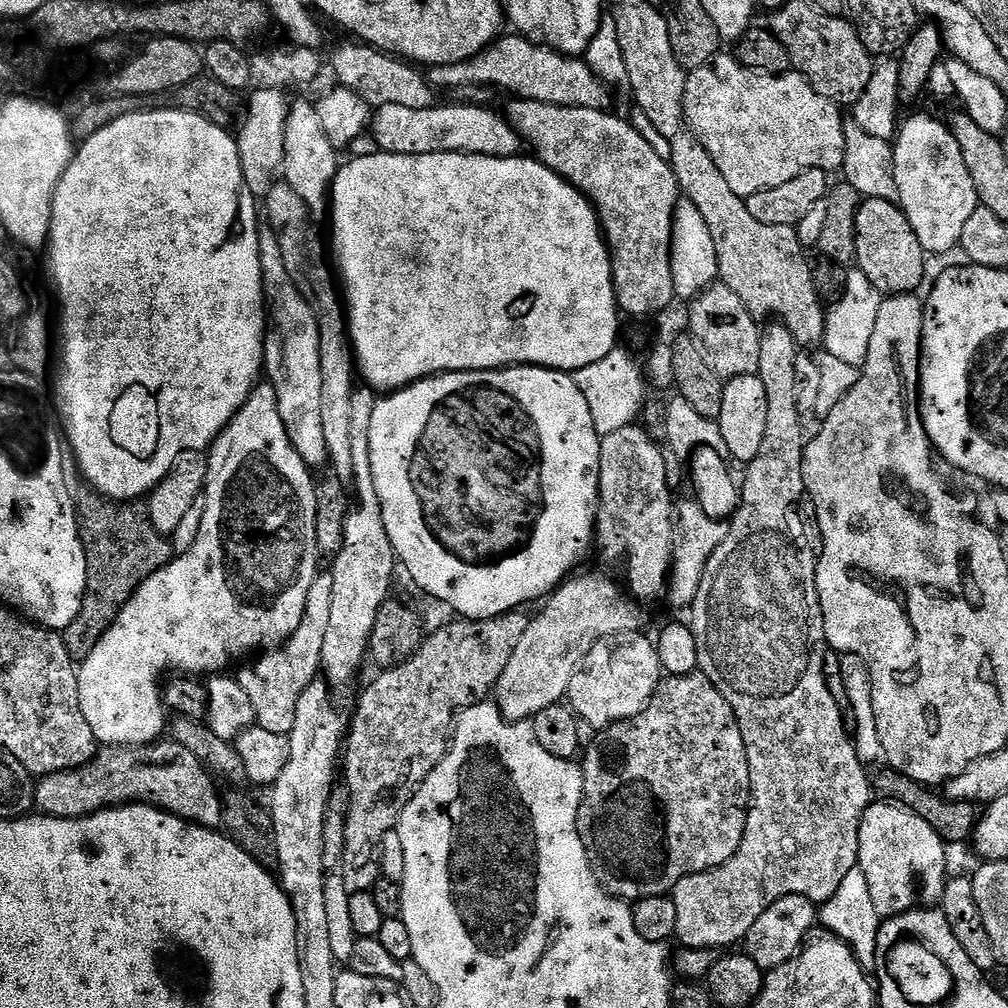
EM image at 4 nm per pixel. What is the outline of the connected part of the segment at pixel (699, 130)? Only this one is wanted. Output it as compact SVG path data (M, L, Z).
M720 54L711 64L688 73L688 85L684 95L684 117L688 119L688 126L700 141L700 145L710 154L710 158L714 158L714 164L718 166L718 170L722 170L722 176L729 183L730 190L734 190L734 194L741 196L745 202L762 190L770 190L774 186L782 186L782 182L790 182L790 178L798 178L798 174L802 174L805 170L820 168L824 172L832 174L835 173L835 168L836 171L843 169L844 155L848 149L848 134L846 123L844 124L840 113L842 113L840 105L822 98L822 94L818 94L818 90L814 90L812 83L795 70L785 72L783 76L766 76L763 72L752 72L748 68L742 67L737 62L735 55Z

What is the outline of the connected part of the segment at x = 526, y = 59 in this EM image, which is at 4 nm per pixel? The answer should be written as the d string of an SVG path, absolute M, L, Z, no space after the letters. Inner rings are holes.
M519 34L501 35L490 48L484 48L474 58L457 64L431 66L426 75L432 87L443 88L487 88L512 92L513 97L534 102L546 102L550 106L566 106L582 110L609 111L613 106L609 85L597 76L587 59L564 56L542 44L534 44Z

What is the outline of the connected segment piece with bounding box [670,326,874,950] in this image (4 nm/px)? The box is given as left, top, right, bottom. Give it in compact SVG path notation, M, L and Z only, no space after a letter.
M772 326L776 328L765 327L760 334L760 345L762 346L762 354L760 355L760 370L759 377L762 380L762 385L766 388L766 402L767 415L766 415L766 432L765 438L762 440L761 452L756 458L746 464L746 470L744 480L742 478L742 487L740 488L740 507L736 512L734 519L731 521L728 537L726 542L722 542L722 546L718 546L718 550L714 550L714 554L710 558L710 562L706 566L704 571L704 577L702 578L702 586L698 590L696 595L696 601L690 606L690 613L692 612L692 620L690 619L690 627L694 635L697 638L697 650L698 650L698 664L699 671L703 672L706 678L710 678L710 682L714 682L714 686L720 693L726 698L726 702L730 702L730 706L734 710L736 720L740 723L740 729L742 730L742 742L746 746L746 758L748 759L748 765L750 766L750 790L752 791L752 802L748 810L748 821L746 822L746 830L744 831L744 837L740 843L739 850L734 854L734 858L730 858L722 866L713 868L710 872L699 872L693 876L687 876L682 878L682 882L678 882L678 886L673 888L670 895L674 902L674 907L678 909L678 926L676 927L675 939L681 940L679 943L686 948L710 948L713 950L721 950L720 948L728 948L731 944L739 945L747 936L750 926L754 926L754 922L758 922L758 918L762 918L762 914L766 914L766 910L770 906L774 906L774 902L778 902L784 896L804 896L806 899L811 900L813 904L817 906L823 906L830 898L834 898L834 894L838 890L838 886L842 886L842 878L846 878L846 874L850 874L850 870L857 868L856 859L858 858L858 830L862 826L862 818L866 814L868 805L873 803L874 793L872 790L872 781L870 779L869 769L862 763L856 753L856 746L853 737L848 732L844 725L844 719L840 713L838 702L834 702L834 697L830 694L830 690L827 689L827 678L824 676L824 655L826 653L826 641L824 639L824 615L820 609L820 595L818 594L818 586L816 585L816 566L818 563L817 549L812 549L812 540L808 537L808 528L804 525L804 520L800 517L800 503L805 503L806 493L804 490L804 449L806 445L806 436L804 438L804 420L800 417L800 372L796 369L796 351L798 351L798 345L796 340L790 334L790 330L783 326Z

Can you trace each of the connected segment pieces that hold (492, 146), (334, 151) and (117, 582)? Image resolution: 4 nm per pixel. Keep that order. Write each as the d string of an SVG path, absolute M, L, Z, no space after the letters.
M471 102L464 104L441 103L435 108L426 110L409 110L406 106L382 106L376 108L370 120L370 136L376 139L375 147L381 152L394 154L438 154L439 152L464 152L468 156L493 156L510 158L522 152L522 141L512 123L503 115L500 116L488 106Z
M308 100L291 101L286 122L286 138L284 139L283 179L307 202L308 207L319 210L330 200L332 183L342 167L338 149L332 145L322 126L320 109Z
M95 490L87 491L77 491L74 503L76 506L76 525L80 531L80 541L86 554L88 585L84 591L82 610L78 610L78 618L74 618L74 622L70 622L70 626L65 628L62 633L66 650L76 662L83 662L90 654L90 650L94 650L94 646L98 646L102 634L106 634L106 630L110 630L110 626L116 623L121 610L132 597L133 591L142 587L146 578L150 578L155 572L165 568L174 559L174 551L172 552L171 546L168 545L169 541L153 526L147 511L140 509L139 512L135 503L117 502L108 499L107 496L101 496Z

